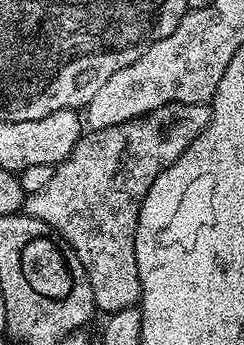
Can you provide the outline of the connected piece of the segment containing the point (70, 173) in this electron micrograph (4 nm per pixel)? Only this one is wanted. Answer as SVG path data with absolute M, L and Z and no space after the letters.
M167 103L158 109L154 109L150 113L140 115L137 119L120 123L117 127L107 127L106 129L98 129L97 131L89 130L87 133L81 134L72 152L66 156L61 163L55 164L56 172L54 173L54 177L50 177L49 184L43 189L38 189L38 193L30 193L24 196L23 214L34 217L46 225L50 225L50 229L54 229L72 246L74 253L78 257L78 261L82 261L82 269L86 269L86 277L92 286L97 312L111 313L139 304L142 285L138 277L138 261L136 260L136 230L138 229L138 217L142 209L142 201L146 197L150 185L154 185L154 177L158 177L158 173L162 173L174 161L178 161L178 157L182 152L185 151L211 123L212 109L208 103Z

